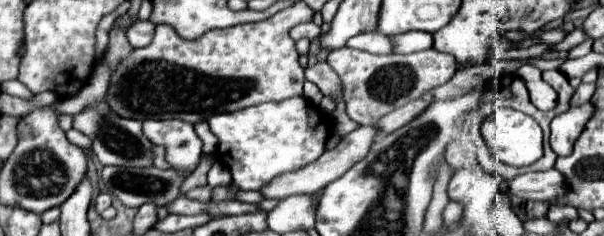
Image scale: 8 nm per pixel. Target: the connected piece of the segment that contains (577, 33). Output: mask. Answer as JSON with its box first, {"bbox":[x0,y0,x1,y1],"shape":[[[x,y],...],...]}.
{"bbox":[554,28,586,52],"shape":[[[574,28],[574,30],[572,30],[572,32],[570,32],[570,34],[560,42],[560,44],[556,44],[554,48],[556,48],[556,50],[564,50],[564,52],[566,52],[566,50],[570,50],[570,48],[578,46],[580,42],[584,42],[584,40],[586,40],[586,36],[584,36],[584,34],[586,34],[586,32],[584,32],[584,28]]]}

